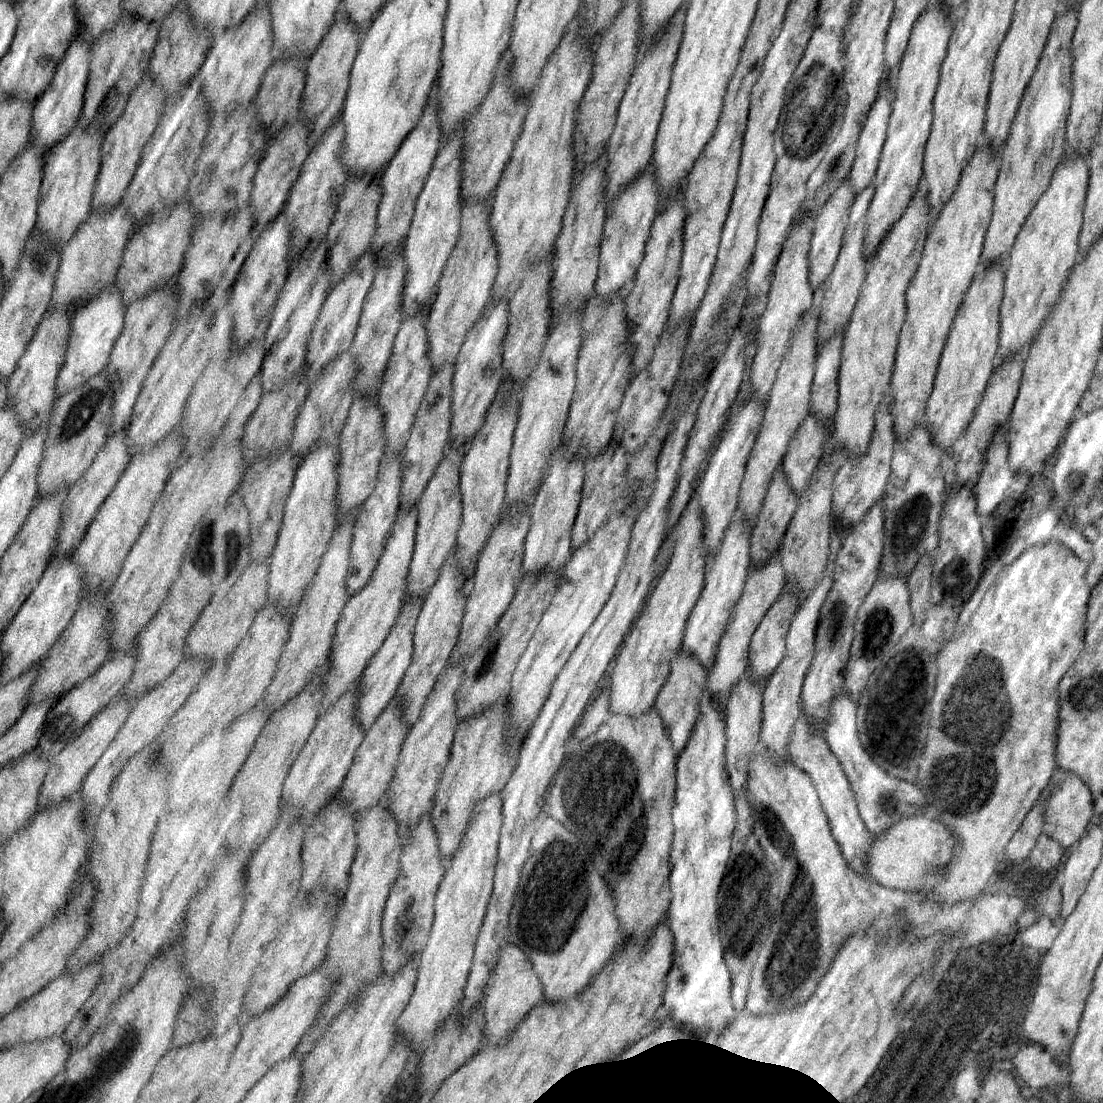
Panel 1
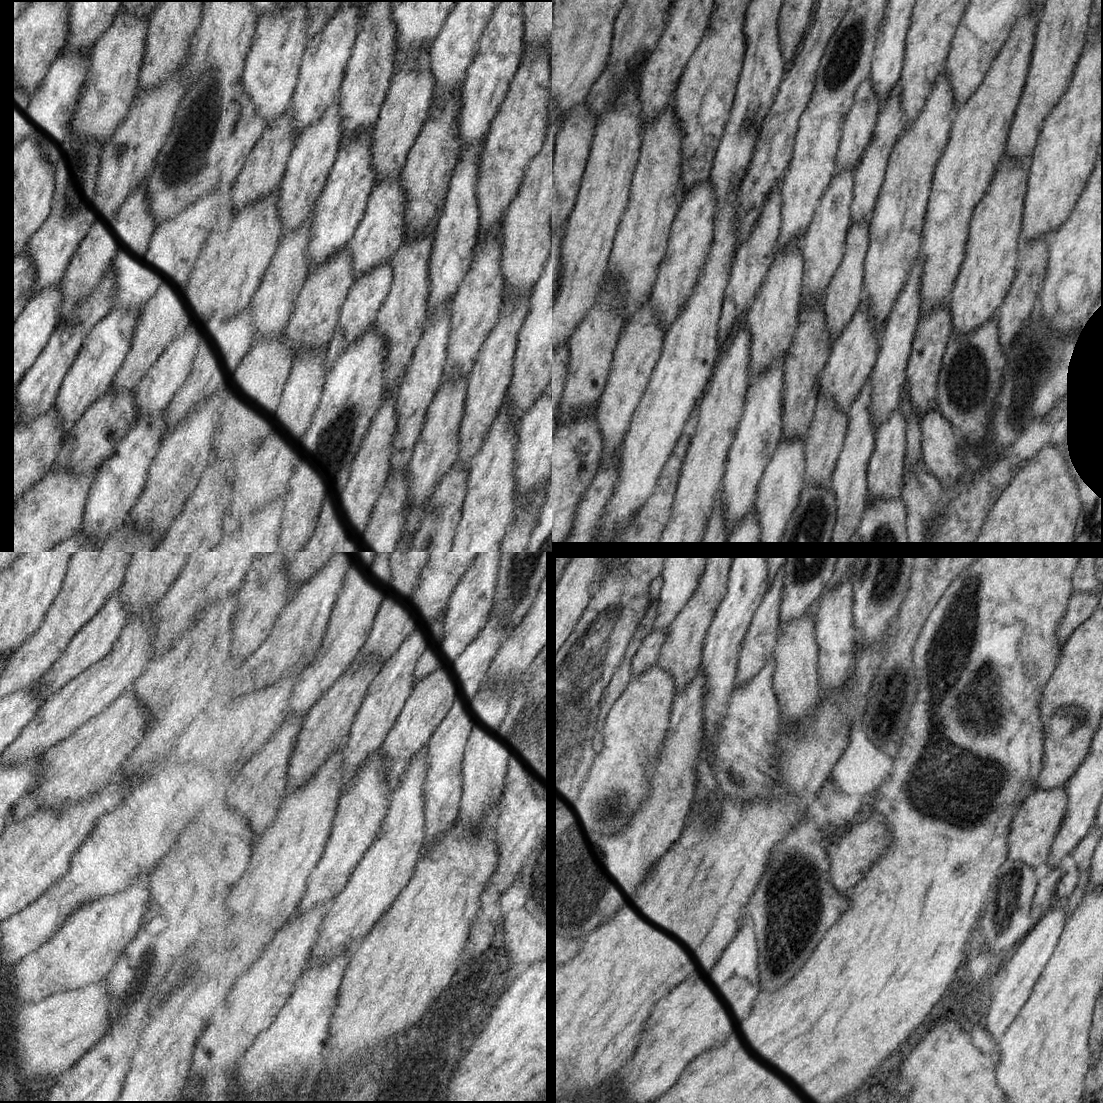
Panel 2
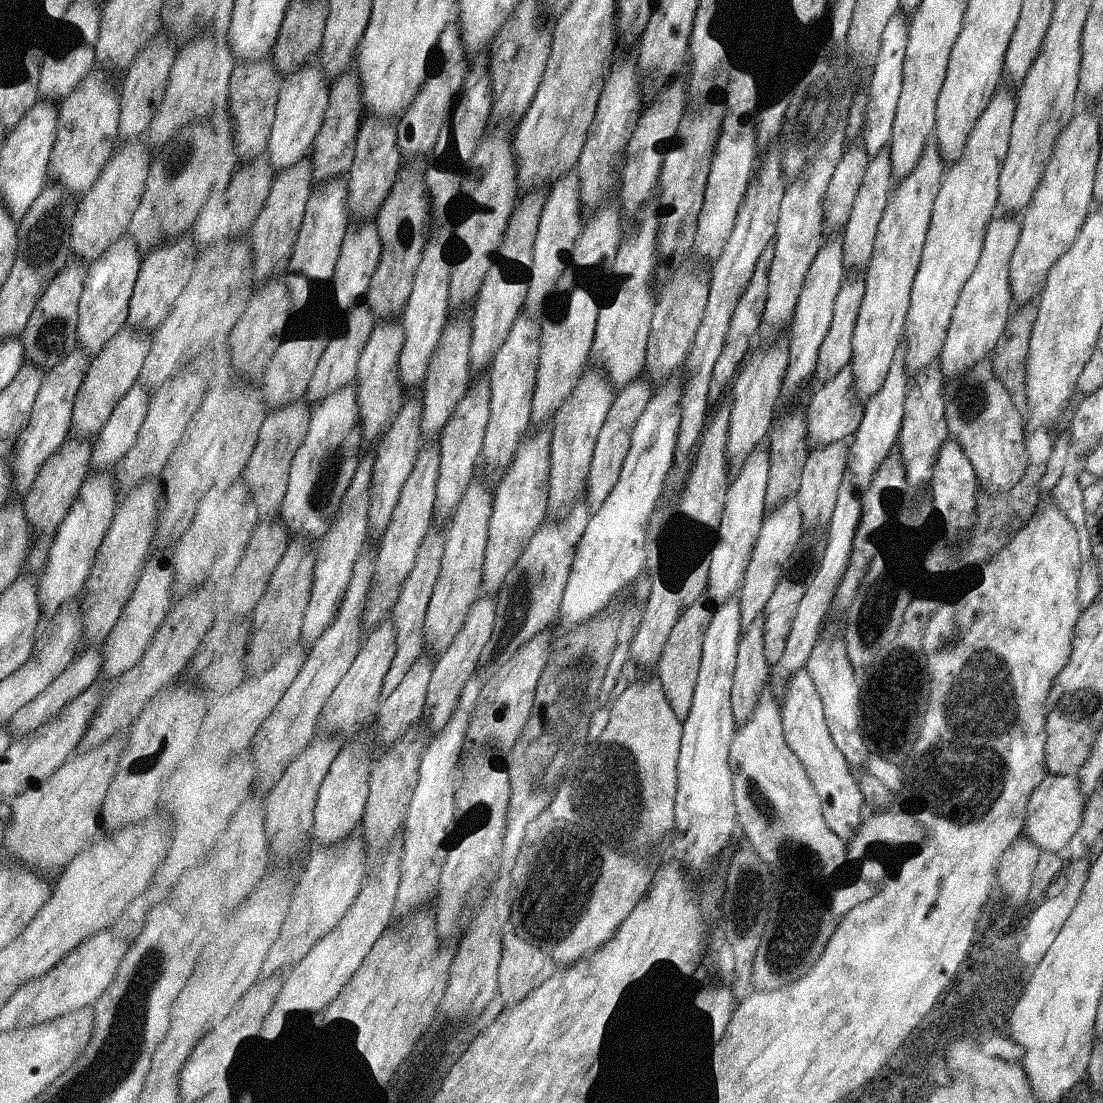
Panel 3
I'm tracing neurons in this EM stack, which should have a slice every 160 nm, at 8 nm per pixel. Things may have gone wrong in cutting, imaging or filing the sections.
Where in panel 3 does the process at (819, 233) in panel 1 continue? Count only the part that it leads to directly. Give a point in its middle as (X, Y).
(845, 187)

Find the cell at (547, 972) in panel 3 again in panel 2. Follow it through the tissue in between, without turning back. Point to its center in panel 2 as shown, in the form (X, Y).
(526, 941)

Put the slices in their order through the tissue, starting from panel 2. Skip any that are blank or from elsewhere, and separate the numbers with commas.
2, 3, 1

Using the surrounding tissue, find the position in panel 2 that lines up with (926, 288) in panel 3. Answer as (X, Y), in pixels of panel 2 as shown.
(921, 280)

